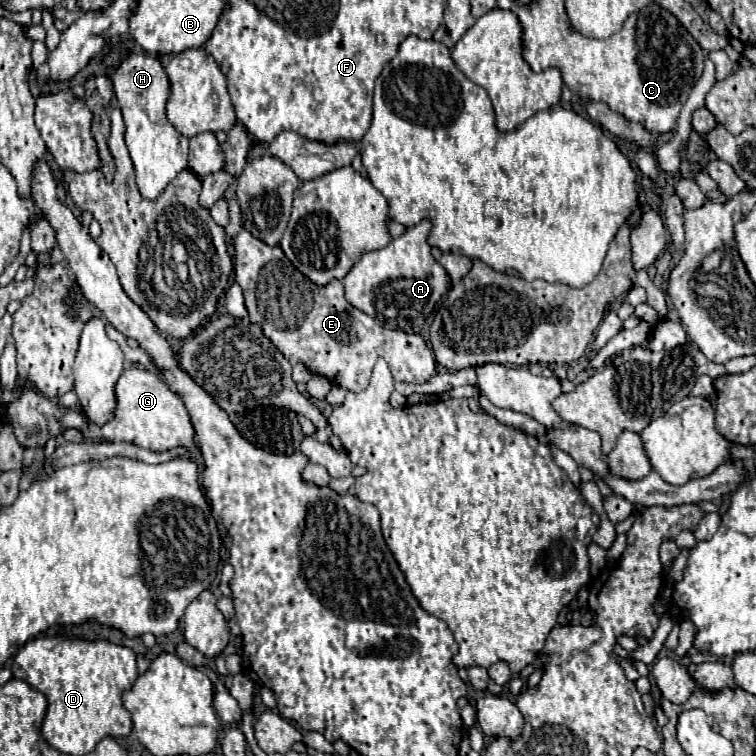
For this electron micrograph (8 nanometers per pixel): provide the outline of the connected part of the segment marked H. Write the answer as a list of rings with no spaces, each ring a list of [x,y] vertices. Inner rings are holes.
[[[129,51],[113,73],[113,87],[117,103],[123,111],[127,127],[125,143],[135,165],[139,191],[147,199],[157,199],[167,187],[167,183],[187,167],[189,153],[189,139],[183,137],[167,121],[167,99],[169,99],[167,73],[157,57]]]

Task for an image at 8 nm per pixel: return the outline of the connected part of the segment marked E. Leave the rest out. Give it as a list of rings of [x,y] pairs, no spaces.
[[[241,229],[235,237],[235,281],[241,285],[245,295],[245,305],[251,315],[251,323],[261,325],[265,337],[285,355],[285,359],[295,365],[303,363],[311,373],[327,377],[331,383],[337,383],[349,391],[363,391],[369,385],[369,377],[373,371],[373,365],[379,357],[383,357],[391,369],[391,375],[395,381],[403,383],[427,383],[437,371],[437,363],[433,357],[431,347],[425,343],[421,335],[409,335],[405,331],[393,331],[383,325],[379,325],[373,317],[367,313],[355,309],[343,293],[343,283],[333,279],[329,285],[319,287],[311,279],[307,279],[303,273],[291,265],[291,261],[285,257],[283,249],[269,247],[267,243],[253,237],[247,229]]]

